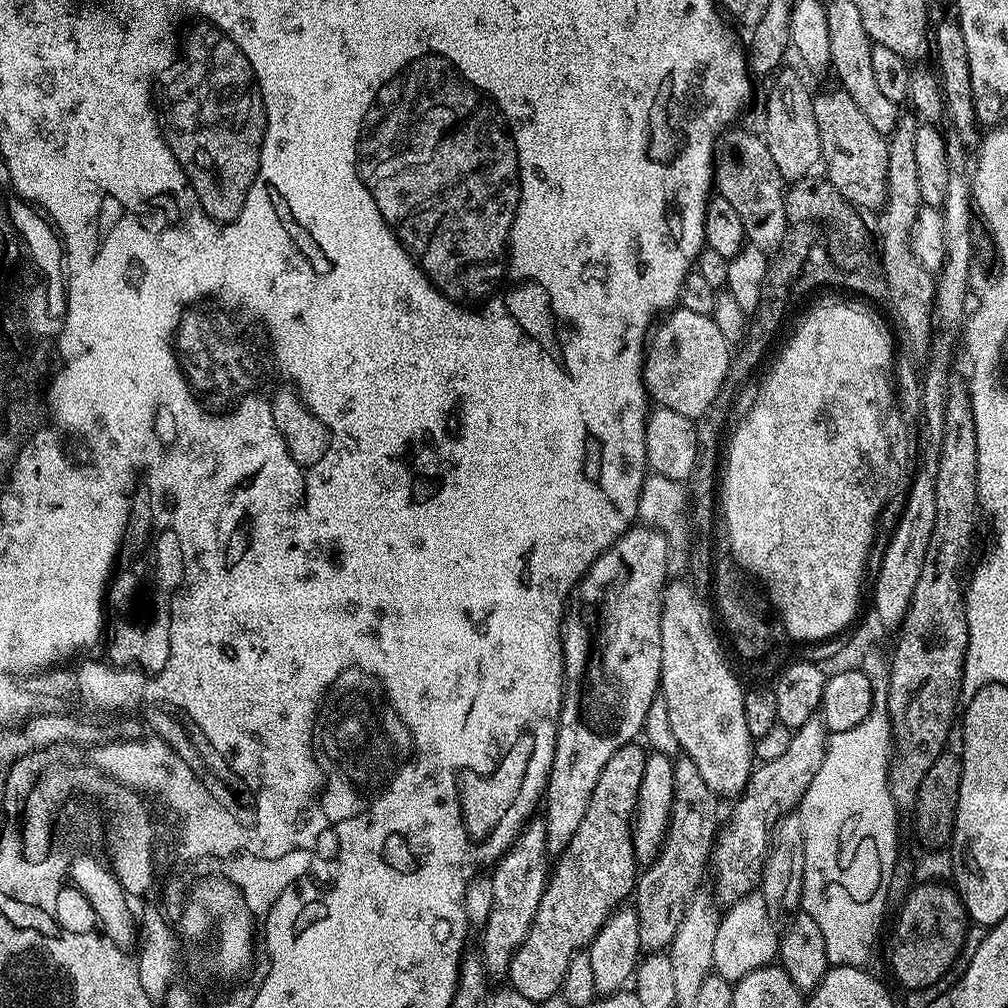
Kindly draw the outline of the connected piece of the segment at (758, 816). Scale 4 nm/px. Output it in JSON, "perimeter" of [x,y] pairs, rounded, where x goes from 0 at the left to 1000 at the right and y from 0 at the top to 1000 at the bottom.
{"perimeter":[[[808,709],[787,725],[784,740],[772,752],[747,761],[742,779],[727,797],[731,798],[711,828],[704,848],[705,856],[710,856],[710,885],[718,895],[736,891],[753,878],[754,868],[758,866],[758,853],[762,849],[762,837],[766,834],[766,823],[775,810],[793,803],[794,793],[800,788],[804,776],[808,776],[808,768],[812,768],[815,752],[819,752],[822,729],[817,715],[813,709]]]}

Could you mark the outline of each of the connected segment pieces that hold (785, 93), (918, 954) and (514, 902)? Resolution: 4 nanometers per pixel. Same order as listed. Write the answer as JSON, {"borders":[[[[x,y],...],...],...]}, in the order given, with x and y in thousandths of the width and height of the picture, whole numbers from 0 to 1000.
{"borders":[[[[779,66],[769,72],[770,80],[762,91],[762,108],[758,111],[756,138],[762,142],[764,157],[782,175],[794,175],[797,168],[810,159],[812,121],[808,121],[807,92],[788,68]]],[[[933,875],[910,876],[895,896],[885,921],[885,934],[881,937],[881,956],[890,974],[898,976],[898,981],[918,980],[942,962],[946,950],[950,950],[950,942],[954,942],[962,914],[947,880]]],[[[528,812],[512,828],[511,835],[492,854],[487,862],[489,875],[489,899],[485,903],[484,914],[478,920],[480,926],[480,962],[485,969],[503,969],[508,949],[518,938],[522,927],[532,910],[538,887],[544,874],[544,840],[542,839],[542,819],[539,813]]]]}

